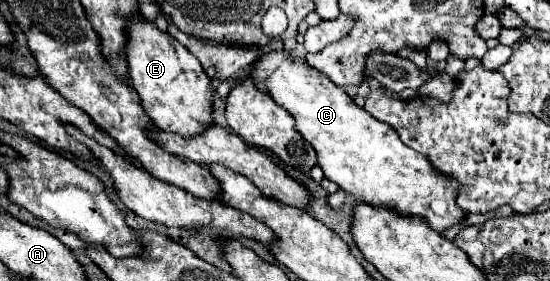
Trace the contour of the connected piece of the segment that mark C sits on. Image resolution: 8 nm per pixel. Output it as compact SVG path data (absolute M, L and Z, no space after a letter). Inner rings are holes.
M274 50L264 54L256 62L252 70L252 78L260 90L268 92L282 108L286 108L296 118L296 130L314 146L318 164L322 166L324 176L336 182L344 192L352 194L360 204L394 210L400 216L418 216L426 220L426 224L436 232L444 232L446 228L452 228L464 222L466 212L462 212L462 208L456 204L462 184L458 184L454 176L436 172L436 168L430 166L430 160L426 156L422 156L420 152L414 152L412 148L400 142L394 128L366 114L364 108L360 108L340 86L334 86L330 80L326 80L326 76L322 76L318 70L310 68L302 60L290 60L290 56L286 56L282 50L280 52Z

